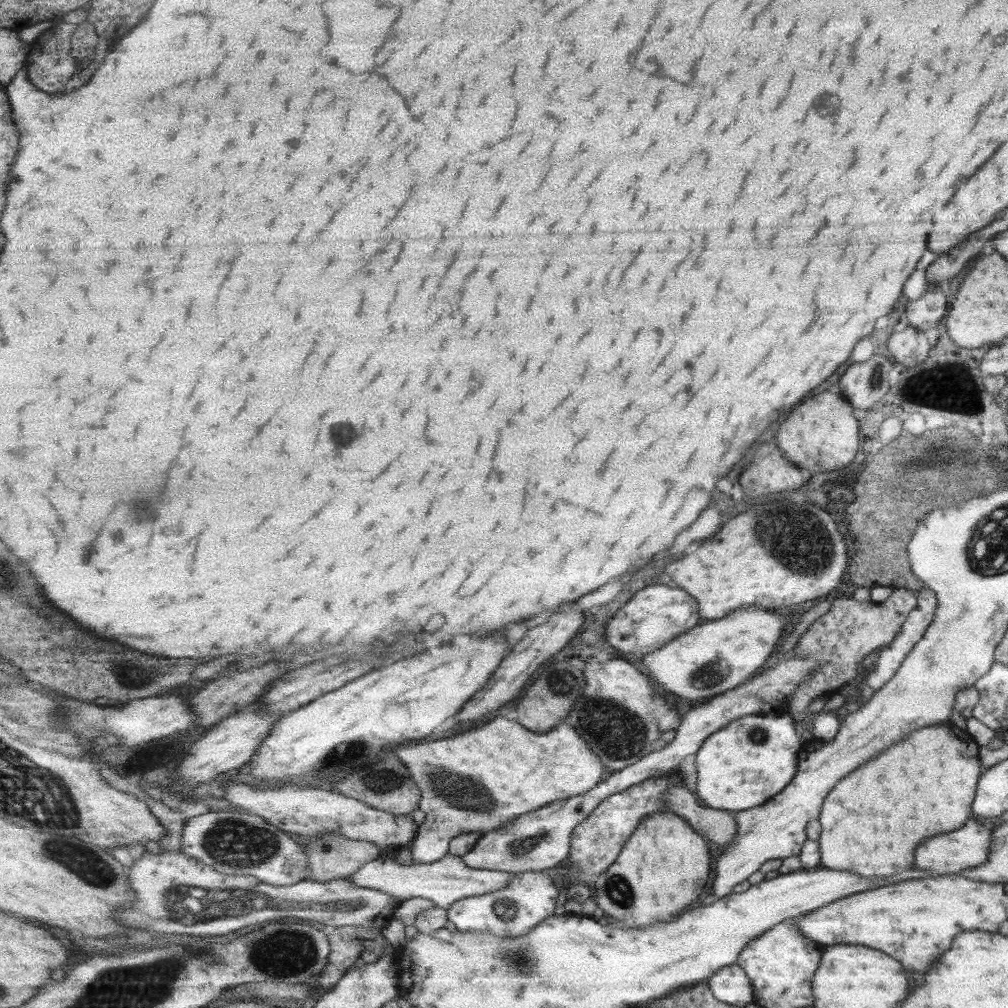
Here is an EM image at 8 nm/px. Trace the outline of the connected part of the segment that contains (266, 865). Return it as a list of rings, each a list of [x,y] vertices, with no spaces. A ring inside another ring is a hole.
[[[209,811],[189,818],[184,828],[181,851],[198,858],[223,874],[249,875],[273,886],[291,886],[309,879],[311,875],[310,858],[300,840],[293,840],[284,830],[252,813]]]

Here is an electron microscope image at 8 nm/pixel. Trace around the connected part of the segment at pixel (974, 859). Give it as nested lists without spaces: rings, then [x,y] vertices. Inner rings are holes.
[[[978,818],[967,819],[957,830],[943,832],[926,838],[914,850],[914,866],[921,870],[929,870],[936,875],[958,874],[960,870],[981,866],[987,860],[990,841],[990,830],[981,825]]]

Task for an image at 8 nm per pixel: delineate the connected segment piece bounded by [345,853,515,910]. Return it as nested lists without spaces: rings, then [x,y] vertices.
[[[450,853],[431,864],[412,861],[411,865],[398,864],[395,859],[385,856],[373,862],[368,862],[351,877],[345,877],[347,881],[373,890],[385,891],[401,901],[419,897],[429,899],[436,906],[440,906],[445,910],[449,910],[451,905],[458,900],[481,896],[482,894],[489,894],[506,888],[513,879],[515,879],[515,873],[498,870],[477,870],[467,866],[463,862],[463,857],[451,855]]]

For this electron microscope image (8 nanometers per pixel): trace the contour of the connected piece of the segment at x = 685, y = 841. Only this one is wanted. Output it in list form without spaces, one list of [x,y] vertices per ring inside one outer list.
[[[675,812],[653,813],[641,822],[636,832],[613,865],[598,876],[595,883],[595,901],[605,913],[616,920],[627,920],[626,928],[653,926],[658,922],[673,922],[697,900],[701,888],[707,882],[709,872],[709,850],[705,848],[705,840],[692,829],[689,822]]]

